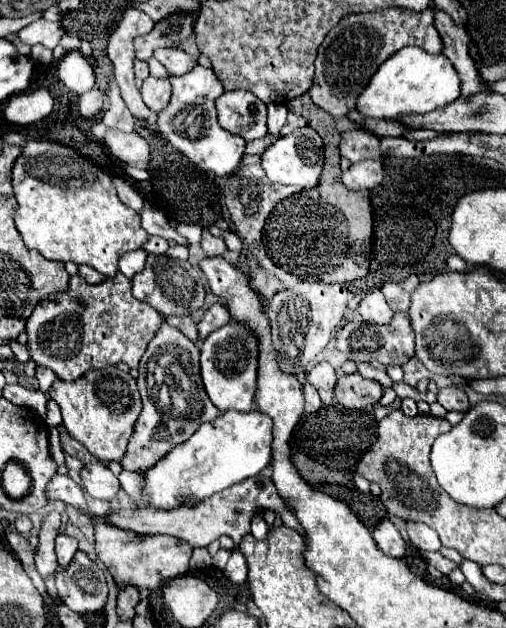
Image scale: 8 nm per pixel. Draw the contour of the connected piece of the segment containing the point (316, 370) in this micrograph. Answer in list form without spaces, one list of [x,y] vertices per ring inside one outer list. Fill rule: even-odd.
[[[329,362],[315,364],[305,374],[305,380],[317,388],[323,404],[331,404],[331,400],[333,400],[333,388],[337,384],[337,372],[335,372],[335,368]]]

